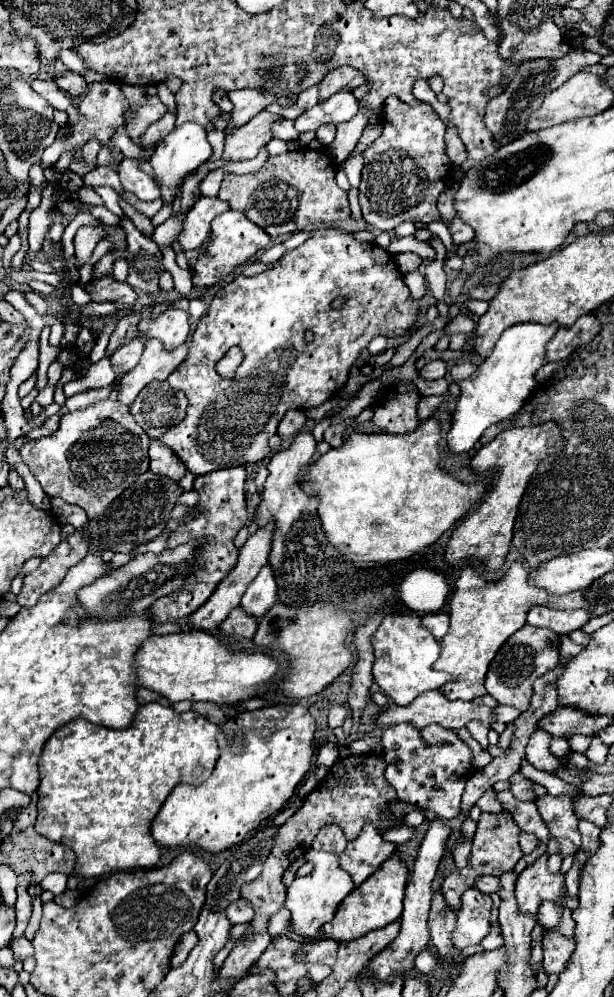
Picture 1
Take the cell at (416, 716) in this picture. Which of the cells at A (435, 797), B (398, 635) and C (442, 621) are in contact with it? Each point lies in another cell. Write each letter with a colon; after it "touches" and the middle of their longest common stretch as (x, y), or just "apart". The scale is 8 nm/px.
A: touches (421, 727)
B: touches (415, 698)
C: apart

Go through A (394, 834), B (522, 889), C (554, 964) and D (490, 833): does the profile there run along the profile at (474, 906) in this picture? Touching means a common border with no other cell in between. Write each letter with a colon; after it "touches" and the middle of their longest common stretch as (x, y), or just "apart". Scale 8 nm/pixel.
A: apart
B: apart
C: apart
D: touches (461, 897)

